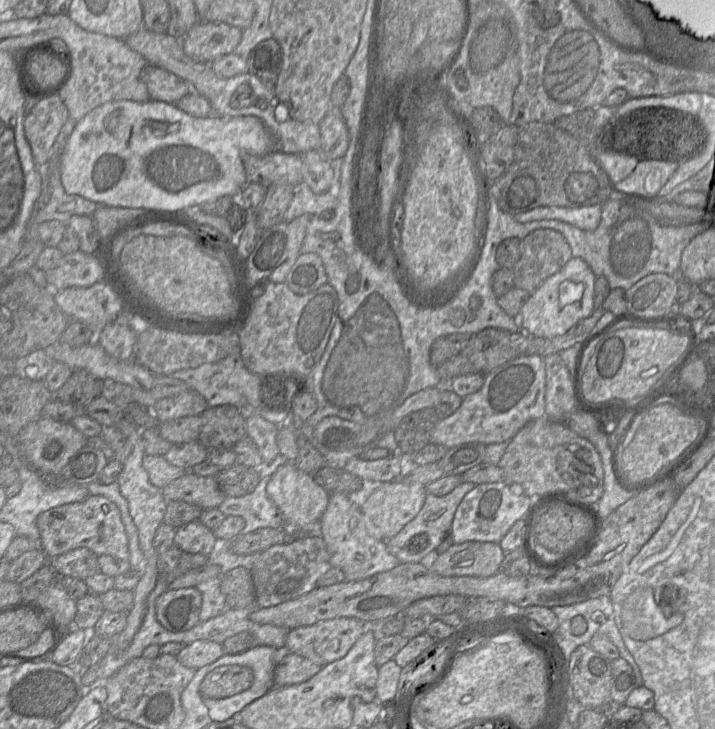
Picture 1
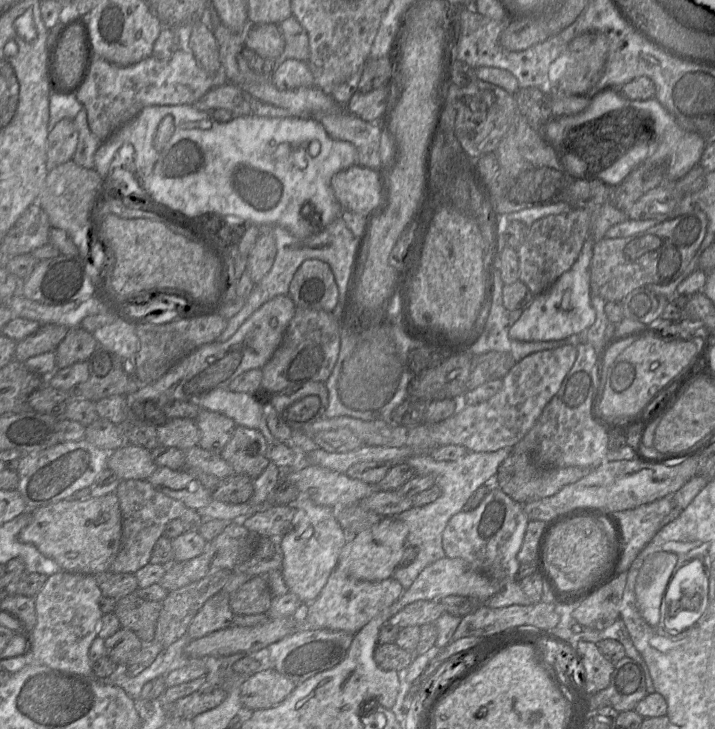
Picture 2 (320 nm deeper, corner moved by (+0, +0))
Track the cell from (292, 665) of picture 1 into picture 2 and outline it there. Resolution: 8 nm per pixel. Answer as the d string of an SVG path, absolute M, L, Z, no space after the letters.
M267 667L246 678L241 702L250 710L268 709L283 702L296 684L273 667Z

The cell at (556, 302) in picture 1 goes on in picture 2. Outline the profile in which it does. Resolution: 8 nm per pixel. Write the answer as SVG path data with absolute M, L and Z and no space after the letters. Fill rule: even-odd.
M589 237L572 267L544 293L535 296L530 305L523 310L521 317L512 325L509 336L513 340L535 342L562 340L577 341L577 335L591 327L596 320L596 312L591 303L591 262L595 242ZM569 298L570 309L562 309L562 300Z

